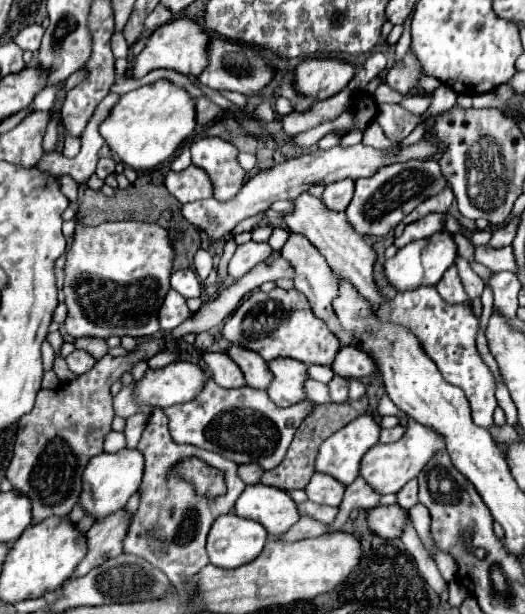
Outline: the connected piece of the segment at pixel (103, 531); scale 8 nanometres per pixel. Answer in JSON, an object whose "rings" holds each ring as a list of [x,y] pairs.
{"rings":[[[124,509],[108,515],[102,521],[96,521],[88,533],[86,533],[86,557],[80,561],[78,569],[72,573],[70,579],[76,579],[78,575],[86,575],[90,569],[102,565],[106,559],[114,559],[122,553],[122,539],[126,535],[126,529],[130,525],[132,513],[126,513]]]}

